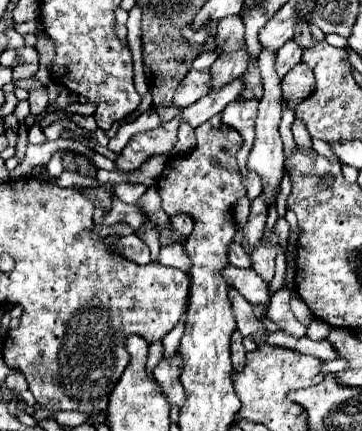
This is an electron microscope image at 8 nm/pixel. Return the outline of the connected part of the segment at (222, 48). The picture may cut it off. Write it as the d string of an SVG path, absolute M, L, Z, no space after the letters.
M227 17L221 19L217 23L217 31L215 31L215 39L217 39L217 53L229 53L229 51L237 51L243 43L243 23L241 17Z

